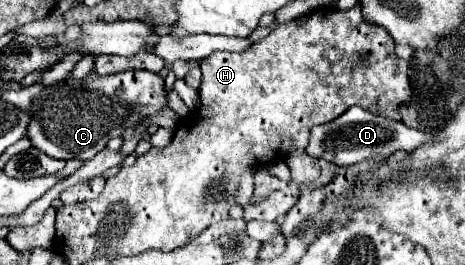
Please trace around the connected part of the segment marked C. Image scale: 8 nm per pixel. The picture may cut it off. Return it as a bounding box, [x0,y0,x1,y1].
[28,70,168,160]

